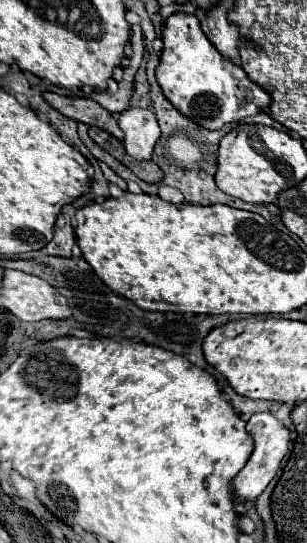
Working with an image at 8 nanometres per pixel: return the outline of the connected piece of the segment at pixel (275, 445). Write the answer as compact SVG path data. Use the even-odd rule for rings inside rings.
M254 413L248 419L246 429L248 429L250 437L254 439L254 451L252 451L250 459L246 461L246 467L242 467L242 471L238 471L238 475L232 479L232 491L236 497L254 501L266 489L266 485L272 481L272 477L276 477L280 461L288 451L290 431L272 413Z

